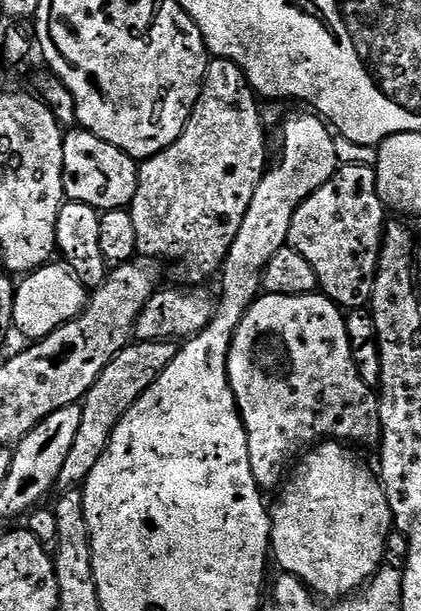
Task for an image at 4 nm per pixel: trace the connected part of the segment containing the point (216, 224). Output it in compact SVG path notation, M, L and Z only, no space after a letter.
M213 57L205 69L201 94L175 143L153 157L146 157L137 170L137 190L128 211L135 219L137 251L150 262L174 261L177 273L189 283L205 283L225 264L225 257L243 227L243 215L251 207L255 187L263 179L265 161L265 125L261 122L259 98L249 86L245 73L226 57Z

